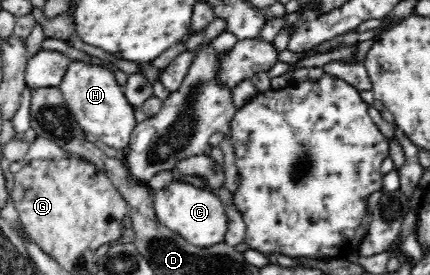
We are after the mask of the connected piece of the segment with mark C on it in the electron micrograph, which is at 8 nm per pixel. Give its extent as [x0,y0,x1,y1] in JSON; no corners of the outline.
[152,180,228,247]

